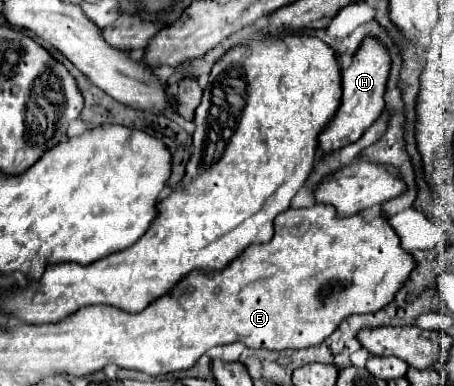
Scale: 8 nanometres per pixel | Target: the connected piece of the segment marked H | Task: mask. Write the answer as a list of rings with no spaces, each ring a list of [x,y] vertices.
[[[367,35],[355,53],[351,65],[343,71],[343,97],[341,105],[329,123],[329,127],[319,135],[319,155],[331,149],[339,149],[343,145],[355,143],[365,129],[369,129],[377,117],[381,115],[385,107],[385,91],[387,91],[387,79],[391,69],[391,55],[389,49],[383,45],[381,39]]]

